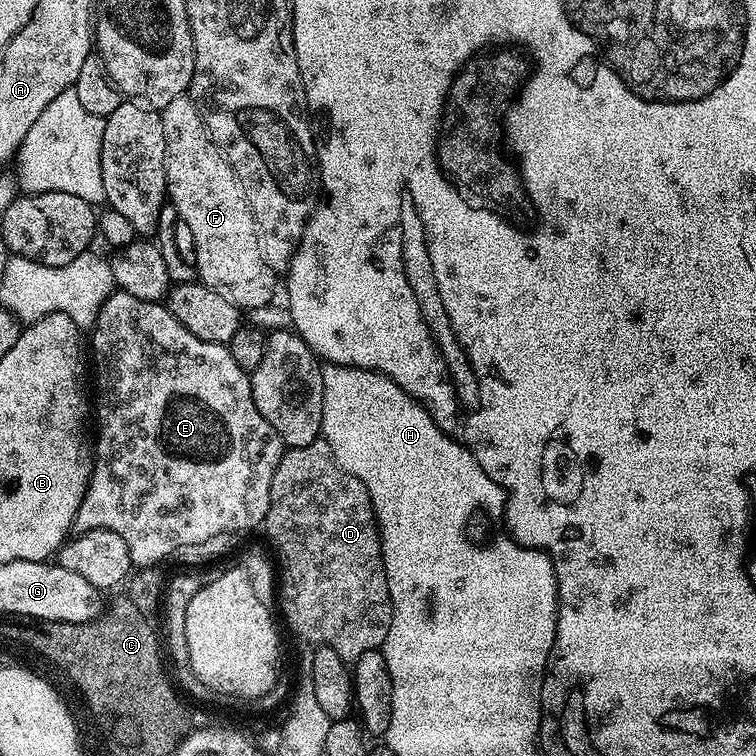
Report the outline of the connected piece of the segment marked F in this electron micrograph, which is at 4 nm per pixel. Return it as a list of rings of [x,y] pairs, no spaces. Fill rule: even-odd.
[[[187,94],[174,98],[174,102],[159,109],[159,113],[162,134],[166,138],[164,169],[168,179],[167,199],[171,207],[175,208],[179,223],[183,227],[185,224],[189,234],[192,235],[192,248],[196,251],[194,263],[199,283],[214,290],[214,294],[222,294],[226,302],[235,304],[241,310],[266,307],[276,292],[278,276],[266,262],[266,258],[262,258],[254,218],[250,214],[250,206],[246,202],[243,190],[240,189],[240,183],[234,170],[224,159],[219,146],[212,141],[207,126],[202,122],[194,102]]]

